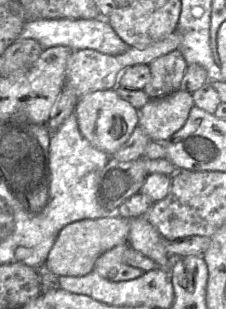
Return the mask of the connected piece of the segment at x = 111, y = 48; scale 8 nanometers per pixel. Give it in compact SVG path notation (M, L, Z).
M99 17L90 20L71 19L28 19L18 39L34 39L46 49L54 46L66 46L72 51L93 49L104 54L119 55L127 51L126 44L113 30L107 18Z

